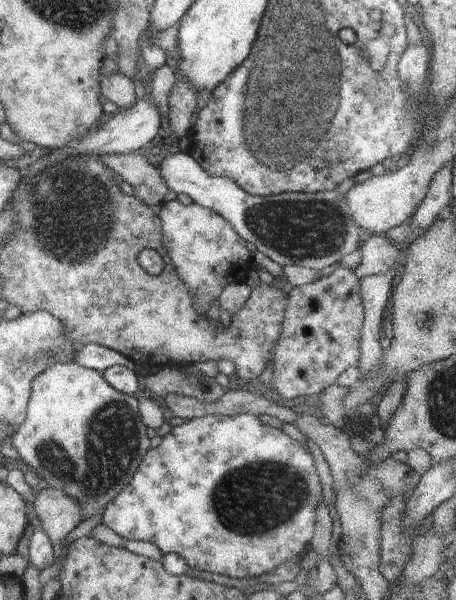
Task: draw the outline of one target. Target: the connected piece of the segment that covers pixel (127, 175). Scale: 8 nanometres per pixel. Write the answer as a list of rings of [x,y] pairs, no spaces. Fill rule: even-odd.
[[[143,154],[100,155],[99,159],[117,176],[125,181],[139,200],[150,207],[177,200],[175,194],[162,179],[158,168]]]

